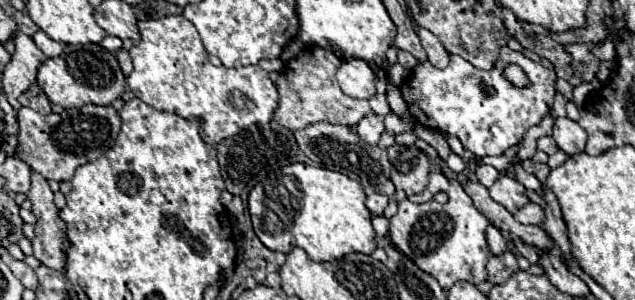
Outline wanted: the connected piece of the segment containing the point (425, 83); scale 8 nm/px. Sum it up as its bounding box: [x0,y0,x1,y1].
[402,46,556,156]

